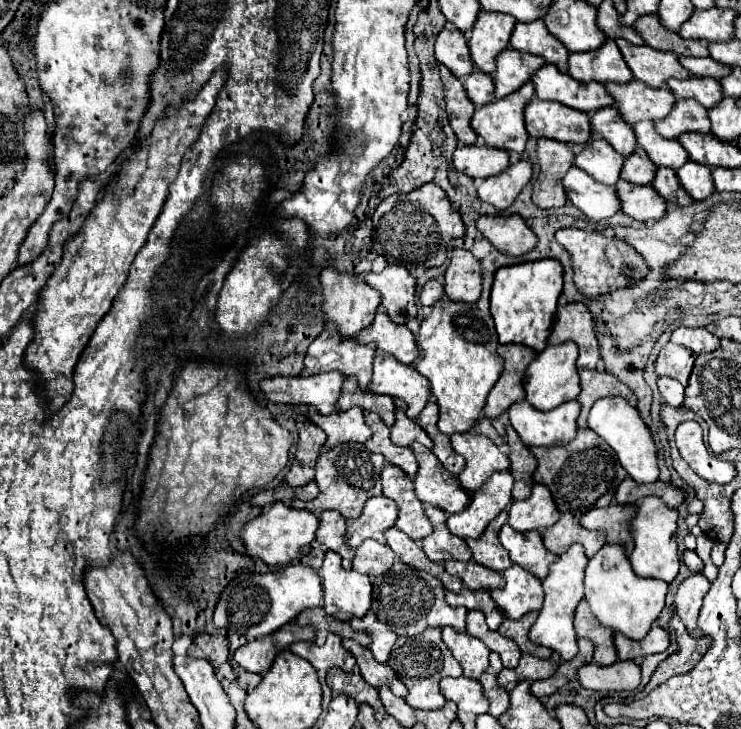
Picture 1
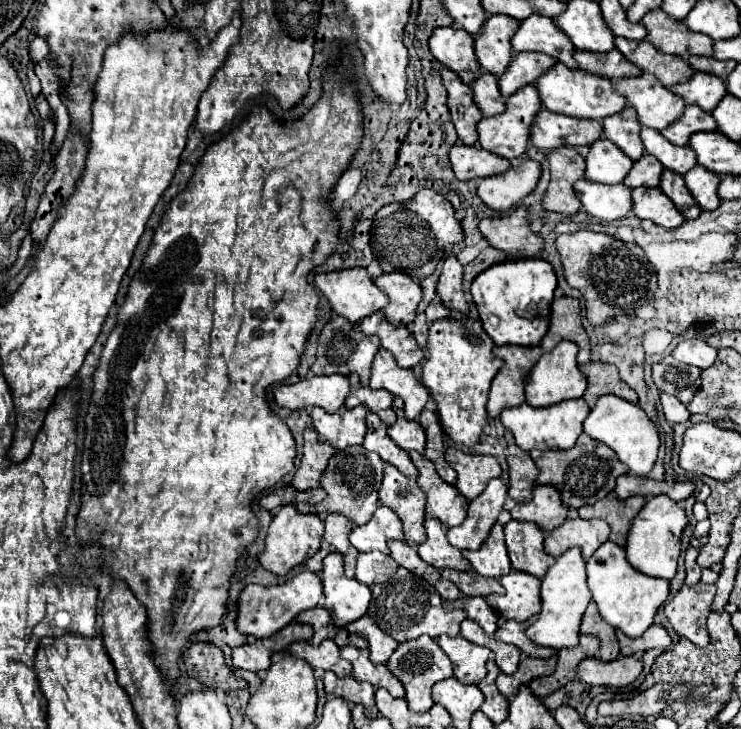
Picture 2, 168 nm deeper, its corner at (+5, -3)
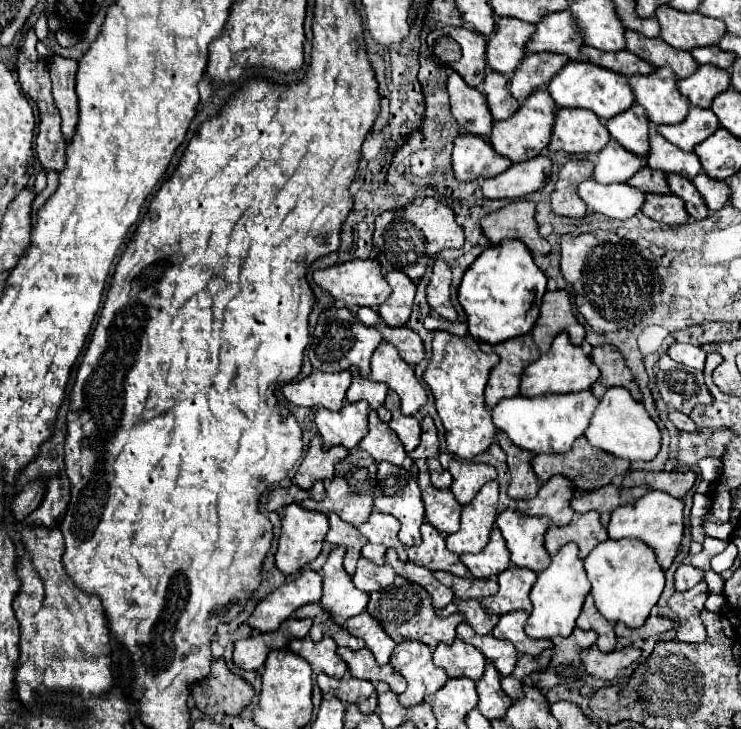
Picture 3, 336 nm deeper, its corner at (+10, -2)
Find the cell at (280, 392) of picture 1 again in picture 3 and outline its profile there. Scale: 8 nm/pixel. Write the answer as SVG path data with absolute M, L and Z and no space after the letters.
M313 370L307 378L299 382L285 384L281 394L295 406L321 406L327 410L339 410L345 402L345 392L351 384L351 374L345 372L319 372Z

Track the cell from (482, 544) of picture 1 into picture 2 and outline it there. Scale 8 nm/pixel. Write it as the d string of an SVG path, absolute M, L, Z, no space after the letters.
M500 523L492 527L486 543L478 551L464 551L462 555L470 561L472 569L482 577L500 579L502 575L508 575L512 571L504 543L504 527Z

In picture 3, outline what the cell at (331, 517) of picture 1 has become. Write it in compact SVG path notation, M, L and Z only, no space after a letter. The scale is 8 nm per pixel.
M329 514L329 532L327 532L327 540L333 542L335 546L345 546L347 554L345 554L345 570L347 574L355 574L355 564L361 556L361 548L367 542L363 534L359 534L359 530L347 522L343 522L337 514Z

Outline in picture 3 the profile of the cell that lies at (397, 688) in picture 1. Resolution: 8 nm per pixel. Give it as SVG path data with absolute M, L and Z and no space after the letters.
M339 648L337 654L347 662L349 666L349 674L353 678L361 678L361 680L369 680L369 682L387 682L389 688L395 692L395 694L401 694L405 688L407 688L407 682L405 678L395 672L391 668L391 664L385 664L385 666L379 666L373 658L373 654L363 648L363 650L349 650L349 648Z

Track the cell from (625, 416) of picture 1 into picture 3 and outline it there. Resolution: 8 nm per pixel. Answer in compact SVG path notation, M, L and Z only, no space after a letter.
M609 388L605 396L601 398L589 428L585 430L585 438L595 446L601 448L617 458L627 458L631 462L635 460L653 460L661 448L661 434L657 424L651 420L647 410L641 402L635 402L625 388Z

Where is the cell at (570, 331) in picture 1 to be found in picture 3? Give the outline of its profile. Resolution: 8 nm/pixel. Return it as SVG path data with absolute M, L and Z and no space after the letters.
M555 290L555 292L547 292L543 296L541 316L537 320L537 326L531 330L531 334L533 334L533 340L539 346L539 350L547 352L551 348L553 338L561 332L567 332L569 338L573 340L573 344L577 344L577 346L581 346L581 342L585 338L585 330L573 314L569 292Z

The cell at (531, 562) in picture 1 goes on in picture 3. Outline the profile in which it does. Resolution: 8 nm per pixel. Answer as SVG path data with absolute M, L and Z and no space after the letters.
M513 508L497 516L497 526L507 542L507 550L515 566L529 568L537 574L541 574L549 566L551 556L543 546L543 536L549 524L549 518L525 516Z

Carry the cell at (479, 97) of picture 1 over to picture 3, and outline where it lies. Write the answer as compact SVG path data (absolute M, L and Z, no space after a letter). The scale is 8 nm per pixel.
M489 70L481 84L481 92L487 98L493 120L505 120L519 108L519 102L507 90L507 76L501 76L501 72Z

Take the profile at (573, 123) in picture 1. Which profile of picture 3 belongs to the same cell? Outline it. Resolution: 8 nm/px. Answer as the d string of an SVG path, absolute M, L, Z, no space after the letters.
M559 108L555 114L555 126L551 130L549 152L563 150L567 154L599 152L611 140L607 128L589 110Z

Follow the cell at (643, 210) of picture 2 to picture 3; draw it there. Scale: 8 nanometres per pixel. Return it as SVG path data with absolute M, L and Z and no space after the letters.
M647 194L641 212L655 222L665 220L667 226L679 226L689 220L681 198L677 198L675 194Z

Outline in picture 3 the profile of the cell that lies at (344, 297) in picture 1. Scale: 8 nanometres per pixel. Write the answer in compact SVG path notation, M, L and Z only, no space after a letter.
M371 258L369 260L351 260L351 262L343 262L339 266L331 266L325 270L315 270L313 280L325 292L329 292L335 300L341 300L347 308L351 308L351 306L369 306L369 308L381 306L391 294L391 286L385 282L379 262L371 260Z

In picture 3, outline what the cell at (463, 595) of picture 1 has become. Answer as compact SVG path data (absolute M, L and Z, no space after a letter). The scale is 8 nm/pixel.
M455 598L449 606L437 610L439 616L451 616L451 614L455 614L455 612L465 614L467 624L469 624L477 634L489 634L489 632L495 628L495 624L499 622L499 616L487 614L477 600L457 600L457 598Z

